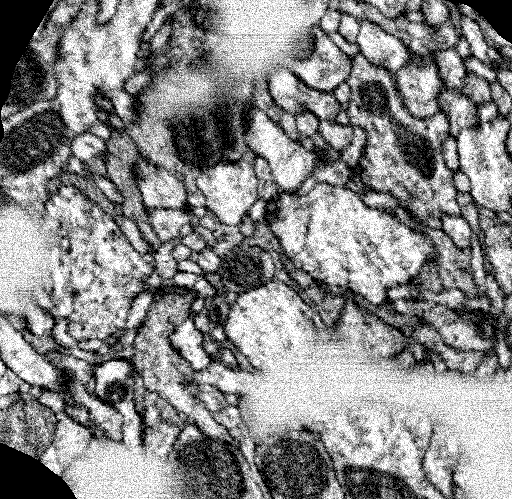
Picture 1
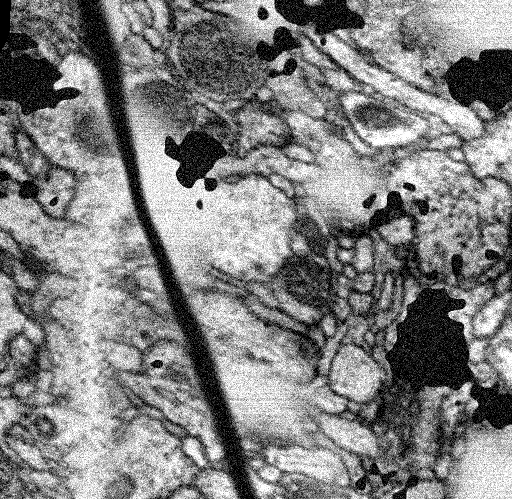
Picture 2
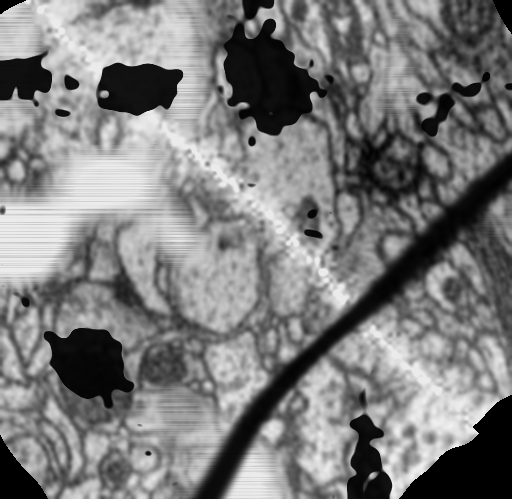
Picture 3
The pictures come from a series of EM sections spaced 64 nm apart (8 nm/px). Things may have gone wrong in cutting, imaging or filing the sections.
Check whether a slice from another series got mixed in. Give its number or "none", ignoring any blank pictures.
none

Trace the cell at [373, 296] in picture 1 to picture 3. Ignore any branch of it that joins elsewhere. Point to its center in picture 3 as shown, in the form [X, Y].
[288, 172]

